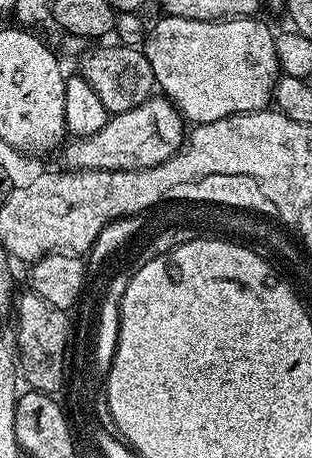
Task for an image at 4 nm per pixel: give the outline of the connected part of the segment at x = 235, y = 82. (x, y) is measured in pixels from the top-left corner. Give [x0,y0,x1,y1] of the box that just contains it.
[145,16,279,124]

